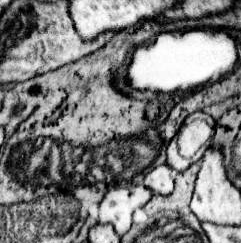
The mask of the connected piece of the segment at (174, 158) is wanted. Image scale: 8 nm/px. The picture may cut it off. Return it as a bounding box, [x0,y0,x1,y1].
[166,139,198,171]

